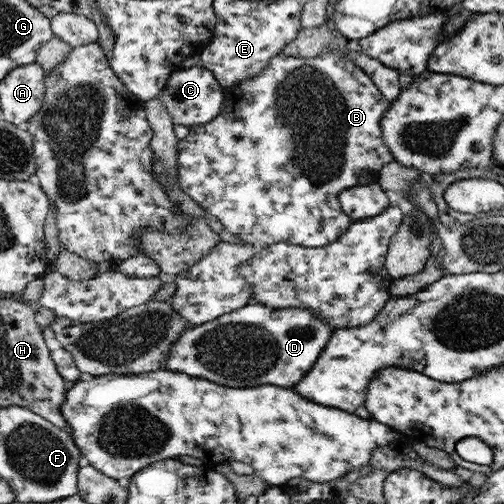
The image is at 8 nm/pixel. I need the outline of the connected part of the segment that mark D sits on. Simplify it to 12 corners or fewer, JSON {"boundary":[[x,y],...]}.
{"boundary":[[252,302],[190,326],[163,368],[292,389],[333,326]]}

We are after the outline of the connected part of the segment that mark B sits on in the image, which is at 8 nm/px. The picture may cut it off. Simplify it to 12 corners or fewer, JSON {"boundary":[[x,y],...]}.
{"boundary":[[338,51],[280,54],[179,142],[180,189],[257,249],[323,247],[395,161]]}

